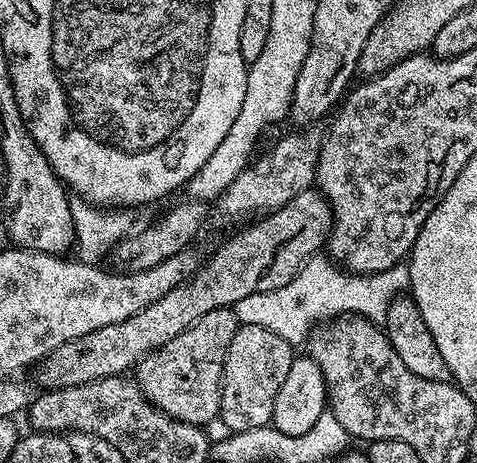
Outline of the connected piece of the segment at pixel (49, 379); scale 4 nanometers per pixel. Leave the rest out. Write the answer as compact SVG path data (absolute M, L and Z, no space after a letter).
M313 187L295 195L295 199L291 199L283 207L274 209L268 215L254 221L257 222L250 229L245 229L242 233L235 234L230 241L223 242L210 255L209 262L206 265L204 262L185 284L175 286L171 291L167 291L167 295L155 299L153 303L127 319L119 323L111 323L107 327L99 327L99 331L91 331L79 339L71 339L63 343L63 347L48 353L39 362L36 384L38 386L41 384L40 388L45 391L62 389L71 385L82 385L88 381L97 381L100 377L116 377L132 370L141 358L166 345L175 335L187 331L198 319L207 315L207 311L235 307L239 299L247 299L247 295L283 287L297 274L297 270L320 250L317 248L320 245L322 248L328 242L329 233L333 230L333 212L325 199L325 194Z

